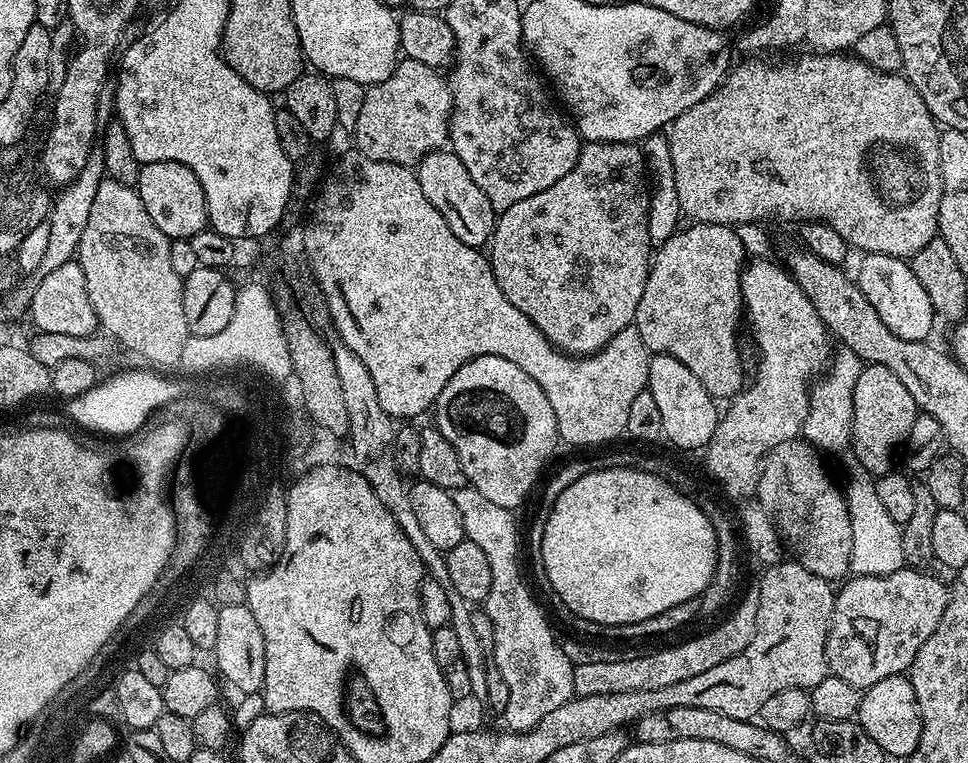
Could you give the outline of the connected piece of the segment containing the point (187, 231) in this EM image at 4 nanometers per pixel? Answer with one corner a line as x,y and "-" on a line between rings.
178,162
142,164
134,187
142,198
142,206
146,206
146,214
169,240
191,240
194,234
209,227
206,194
202,194
202,182
194,178
194,170

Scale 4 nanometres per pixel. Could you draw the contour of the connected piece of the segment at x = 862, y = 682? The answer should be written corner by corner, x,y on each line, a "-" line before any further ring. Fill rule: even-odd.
905,566
899,568
894,574
853,575
843,581
844,589
836,592
832,624
828,627
826,638
826,662
831,675
842,678
842,682
850,682
850,686
863,690
874,686
874,682
882,682
882,678
899,676
911,669
914,658
918,650
922,650
926,638
930,638
930,634
938,630
950,595
947,583
944,585
938,577
927,576
928,574
927,571
-
856,620
868,620
868,636
860,632

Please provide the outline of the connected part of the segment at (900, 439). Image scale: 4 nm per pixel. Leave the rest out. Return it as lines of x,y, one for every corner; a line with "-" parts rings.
864,364
858,374
858,386
854,386
854,418
852,419
851,455
861,469
873,478
885,476
893,471
892,459
897,459
898,449
908,439
910,426
914,426
914,418
918,409
914,398
910,398
910,390
902,386
886,366
881,364

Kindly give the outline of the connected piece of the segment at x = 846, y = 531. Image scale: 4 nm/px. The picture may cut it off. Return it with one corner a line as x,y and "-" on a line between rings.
788,440
767,453
756,485
757,505
774,523
780,538
792,545
797,563
823,580
836,582
850,571
853,528
845,493
826,476
823,457
807,441

